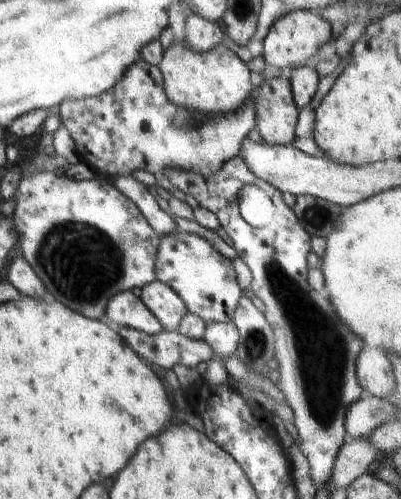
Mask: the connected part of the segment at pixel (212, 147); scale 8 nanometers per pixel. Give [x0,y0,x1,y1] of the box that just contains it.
[59,57,259,202]

